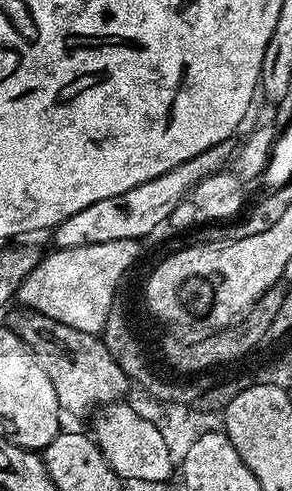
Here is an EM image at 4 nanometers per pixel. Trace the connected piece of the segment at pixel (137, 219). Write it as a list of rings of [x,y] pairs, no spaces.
[[[231,140],[218,143],[198,155],[194,159],[186,159],[178,167],[142,183],[138,187],[130,187],[122,195],[110,195],[110,199],[98,199],[98,203],[90,203],[90,207],[82,207],[82,211],[74,211],[74,215],[67,217],[51,230],[53,246],[56,249],[69,249],[70,247],[90,247],[94,243],[114,243],[118,239],[134,239],[140,241],[148,237],[161,224],[167,222],[170,211],[178,207],[189,196],[191,190],[201,178],[215,173],[221,167],[229,164],[234,153]]]

